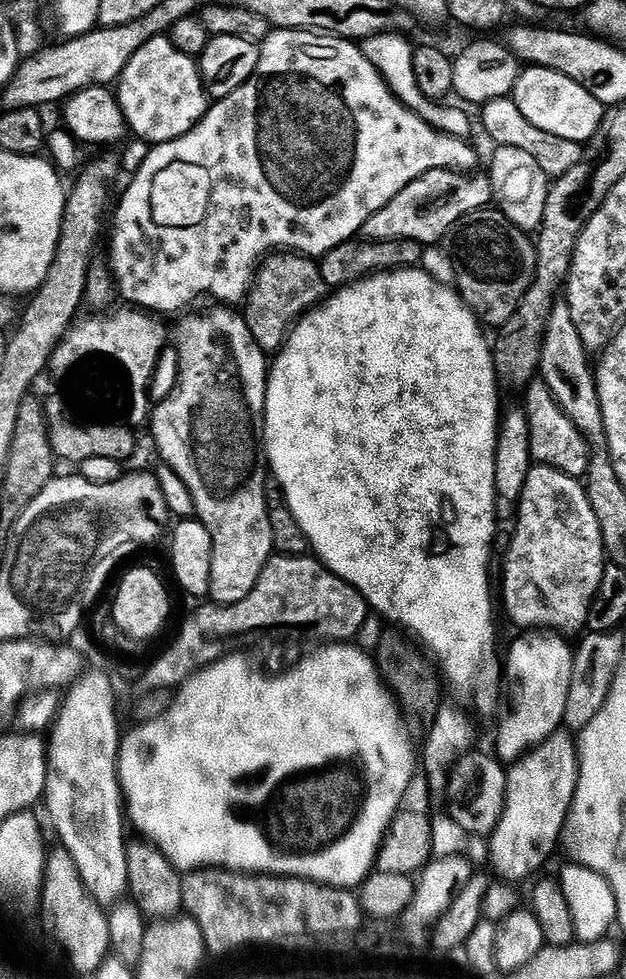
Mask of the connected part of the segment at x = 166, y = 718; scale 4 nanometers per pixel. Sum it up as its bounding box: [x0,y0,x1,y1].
[118,642,418,889]

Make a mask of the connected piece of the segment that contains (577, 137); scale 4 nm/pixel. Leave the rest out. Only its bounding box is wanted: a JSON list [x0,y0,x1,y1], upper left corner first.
[511,66,606,145]

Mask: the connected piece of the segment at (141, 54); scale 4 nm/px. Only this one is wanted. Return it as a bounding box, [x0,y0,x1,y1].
[114,35,186,146]

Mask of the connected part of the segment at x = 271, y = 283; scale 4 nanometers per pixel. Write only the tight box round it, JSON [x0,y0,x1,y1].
[242,253,328,354]

